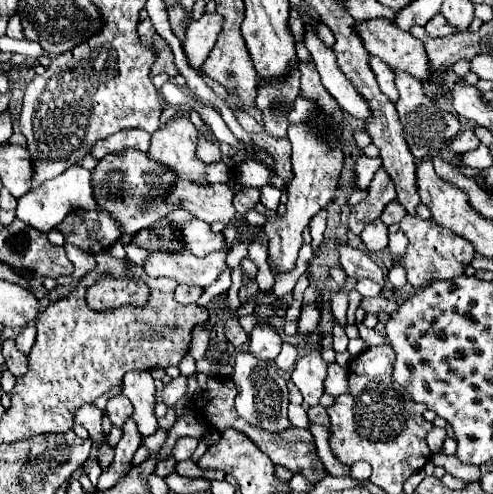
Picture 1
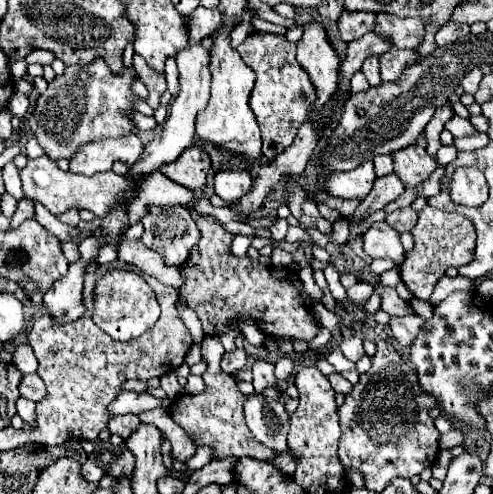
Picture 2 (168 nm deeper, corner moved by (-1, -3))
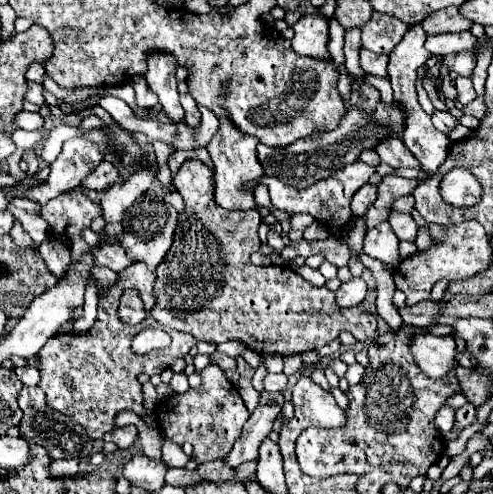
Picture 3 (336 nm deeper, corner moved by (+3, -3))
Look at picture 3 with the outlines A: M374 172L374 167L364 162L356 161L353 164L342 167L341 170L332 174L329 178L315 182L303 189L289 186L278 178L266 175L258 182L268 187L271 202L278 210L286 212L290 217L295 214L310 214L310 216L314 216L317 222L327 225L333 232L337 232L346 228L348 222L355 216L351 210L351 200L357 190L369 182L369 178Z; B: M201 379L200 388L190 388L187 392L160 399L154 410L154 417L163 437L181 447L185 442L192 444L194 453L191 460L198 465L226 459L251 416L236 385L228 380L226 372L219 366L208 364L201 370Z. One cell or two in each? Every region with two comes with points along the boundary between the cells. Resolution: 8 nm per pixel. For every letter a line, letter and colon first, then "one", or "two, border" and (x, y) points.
A: one
B: one

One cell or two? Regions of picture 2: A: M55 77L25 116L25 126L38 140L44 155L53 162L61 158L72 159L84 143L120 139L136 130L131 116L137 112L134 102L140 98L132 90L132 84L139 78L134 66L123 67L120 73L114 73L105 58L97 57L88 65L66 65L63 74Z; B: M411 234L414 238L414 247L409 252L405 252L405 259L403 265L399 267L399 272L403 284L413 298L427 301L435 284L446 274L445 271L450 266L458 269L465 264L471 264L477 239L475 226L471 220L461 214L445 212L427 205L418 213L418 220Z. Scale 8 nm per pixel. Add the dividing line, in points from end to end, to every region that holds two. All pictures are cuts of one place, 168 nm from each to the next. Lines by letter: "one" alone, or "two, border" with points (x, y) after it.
A: one
B: one

